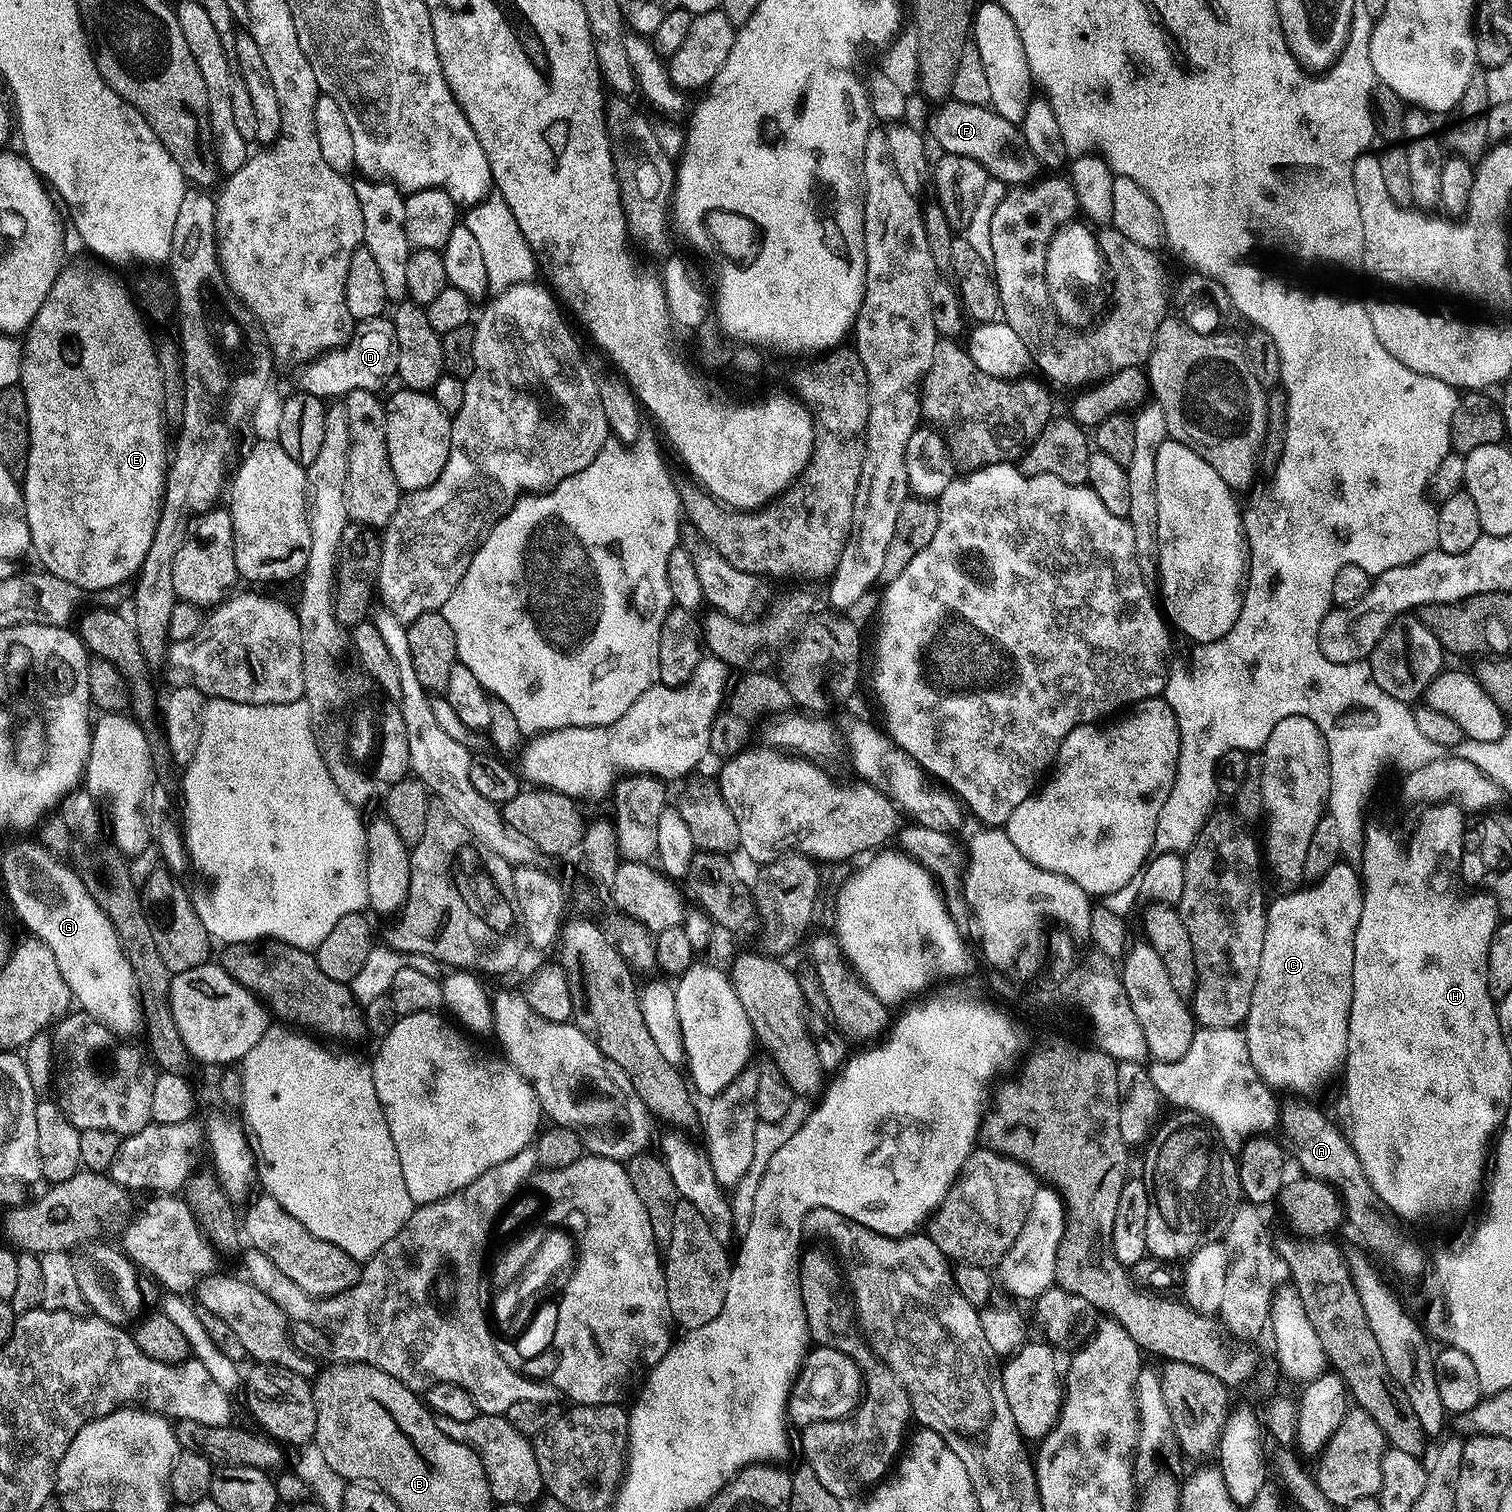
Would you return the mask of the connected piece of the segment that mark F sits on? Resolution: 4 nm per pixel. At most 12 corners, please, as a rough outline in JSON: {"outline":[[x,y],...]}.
{"outline":[[951,98],[928,128],[941,153],[974,158],[993,181],[1027,184],[1038,163],[1021,129]]}

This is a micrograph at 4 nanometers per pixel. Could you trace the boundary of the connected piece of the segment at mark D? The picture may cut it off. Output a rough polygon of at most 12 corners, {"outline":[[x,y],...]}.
{"outline":[[391,319],[359,321],[348,343],[295,369],[323,400],[376,392],[395,375]]}

